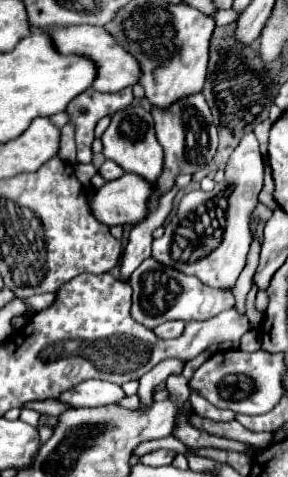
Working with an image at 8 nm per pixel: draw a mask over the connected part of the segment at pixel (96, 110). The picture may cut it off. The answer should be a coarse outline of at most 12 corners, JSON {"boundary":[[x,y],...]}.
{"boundary":[[93,88],[67,108],[75,124],[77,160],[91,162],[93,128],[133,102],[131,88]]}

